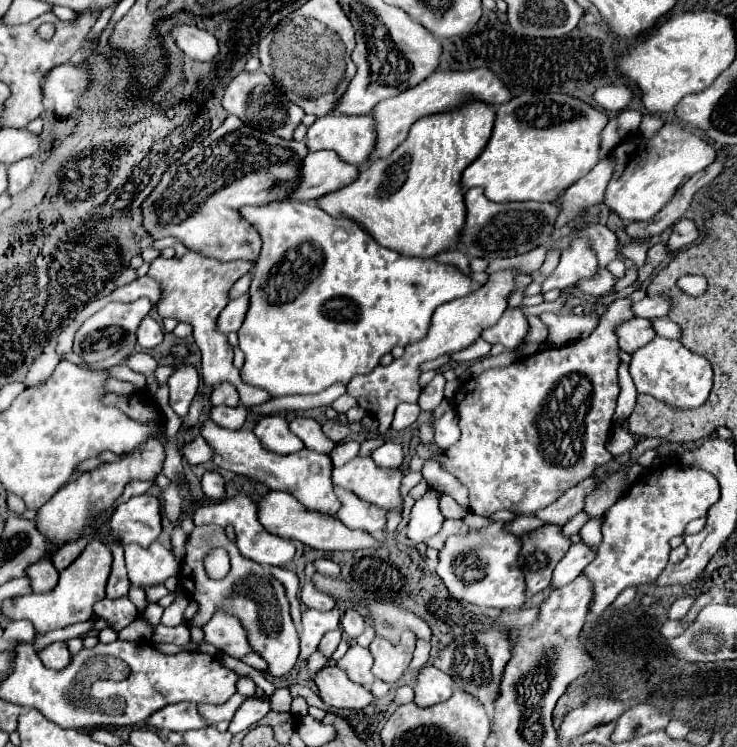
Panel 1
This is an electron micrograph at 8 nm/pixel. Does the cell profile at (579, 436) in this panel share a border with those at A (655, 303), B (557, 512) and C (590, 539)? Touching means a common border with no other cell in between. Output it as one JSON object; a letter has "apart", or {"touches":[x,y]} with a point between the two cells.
{"A":{"touches":[629,309]},"B":{"touches":[563,494]},"C":"apart"}

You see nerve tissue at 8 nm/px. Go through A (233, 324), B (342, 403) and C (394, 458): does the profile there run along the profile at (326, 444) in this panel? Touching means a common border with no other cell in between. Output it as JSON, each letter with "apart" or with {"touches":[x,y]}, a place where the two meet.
{"A":"apart","B":"apart","C":"apart"}

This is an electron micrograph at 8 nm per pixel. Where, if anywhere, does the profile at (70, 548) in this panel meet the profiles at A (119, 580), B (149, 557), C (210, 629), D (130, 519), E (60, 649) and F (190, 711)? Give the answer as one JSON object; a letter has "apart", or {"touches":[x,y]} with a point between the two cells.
{"A":"apart","B":"apart","C":"apart","D":"apart","E":"apart","F":"apart"}

